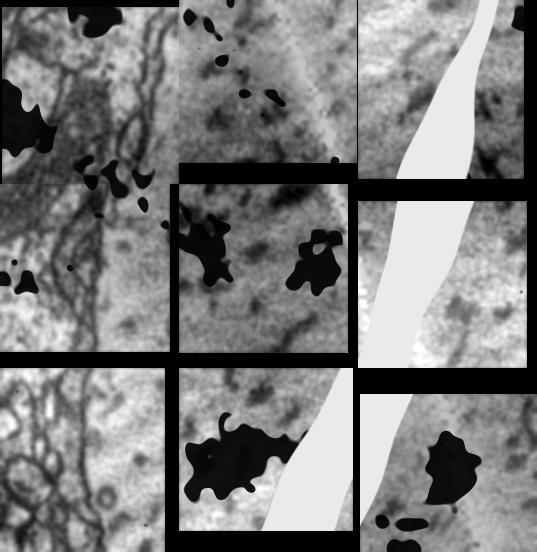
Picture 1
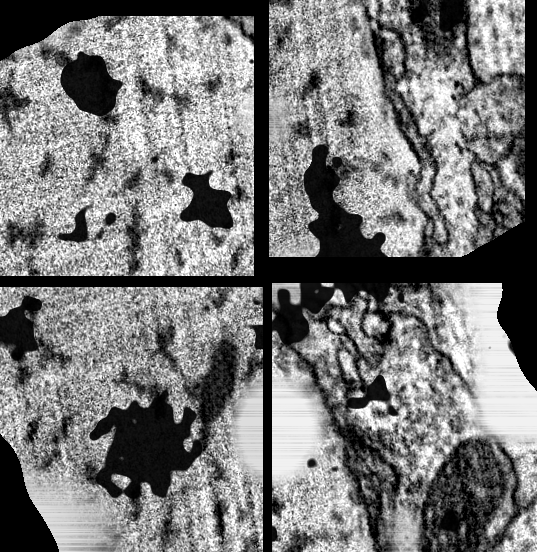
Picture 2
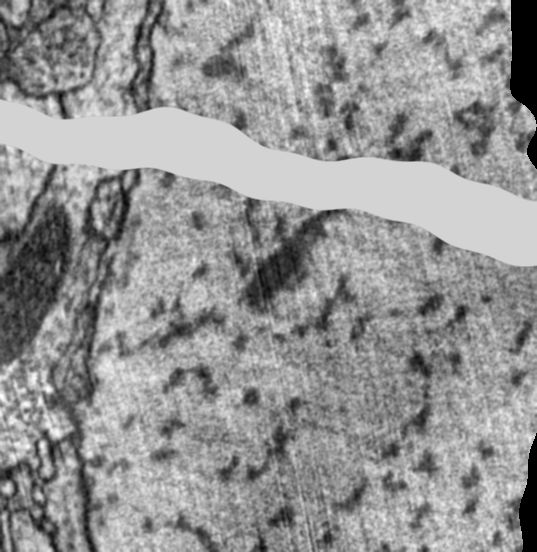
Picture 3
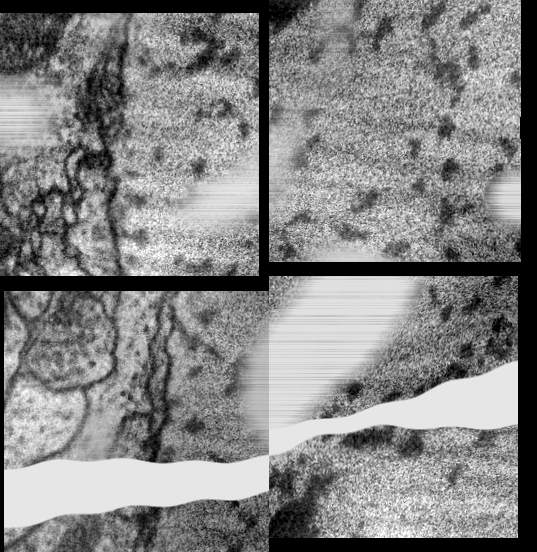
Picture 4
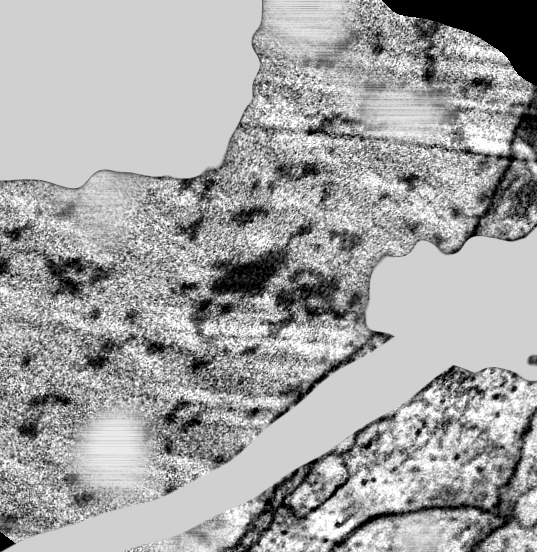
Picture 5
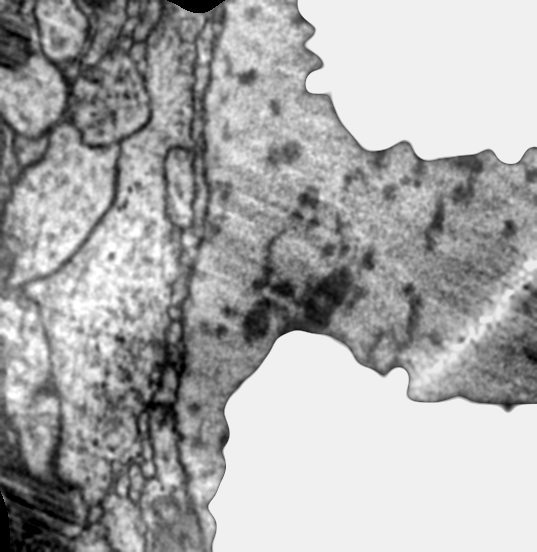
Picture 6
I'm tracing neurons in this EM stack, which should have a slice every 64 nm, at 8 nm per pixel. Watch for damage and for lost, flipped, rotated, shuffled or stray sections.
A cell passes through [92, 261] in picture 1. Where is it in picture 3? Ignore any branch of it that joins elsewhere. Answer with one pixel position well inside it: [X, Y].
[78, 361]

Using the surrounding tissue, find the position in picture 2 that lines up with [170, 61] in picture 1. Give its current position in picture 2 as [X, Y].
[400, 140]

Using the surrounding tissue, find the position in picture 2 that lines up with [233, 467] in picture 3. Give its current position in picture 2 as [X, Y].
[162, 168]

